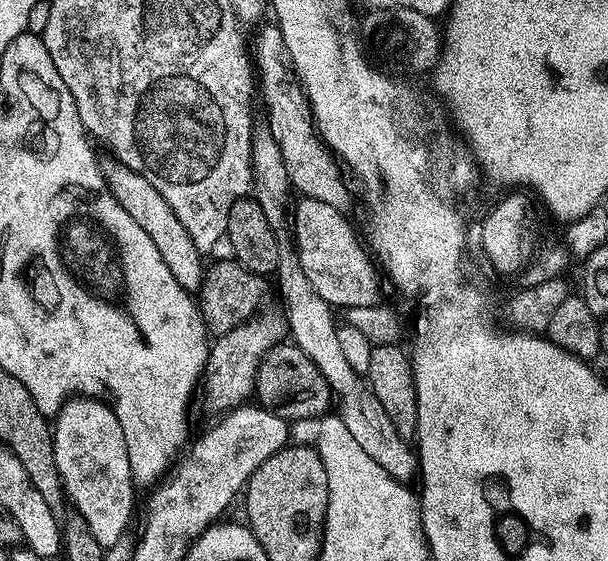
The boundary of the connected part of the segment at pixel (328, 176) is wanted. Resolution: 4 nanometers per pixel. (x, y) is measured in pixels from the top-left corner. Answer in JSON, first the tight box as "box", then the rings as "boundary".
{"box":[252,23,346,210],"boundary":[[[277,23],[262,24],[252,36],[252,64],[256,69],[256,88],[260,93],[260,104],[266,107],[266,120],[270,123],[268,136],[279,147],[280,158],[283,159],[284,168],[290,179],[290,186],[299,197],[307,196],[316,198],[316,202],[328,202],[328,206],[342,210],[346,204],[346,186],[338,177],[339,163],[332,157],[328,148],[323,144],[318,131],[314,126],[313,117],[310,114],[310,104],[302,92],[302,85],[298,83],[287,59],[284,38],[280,34]]]}

